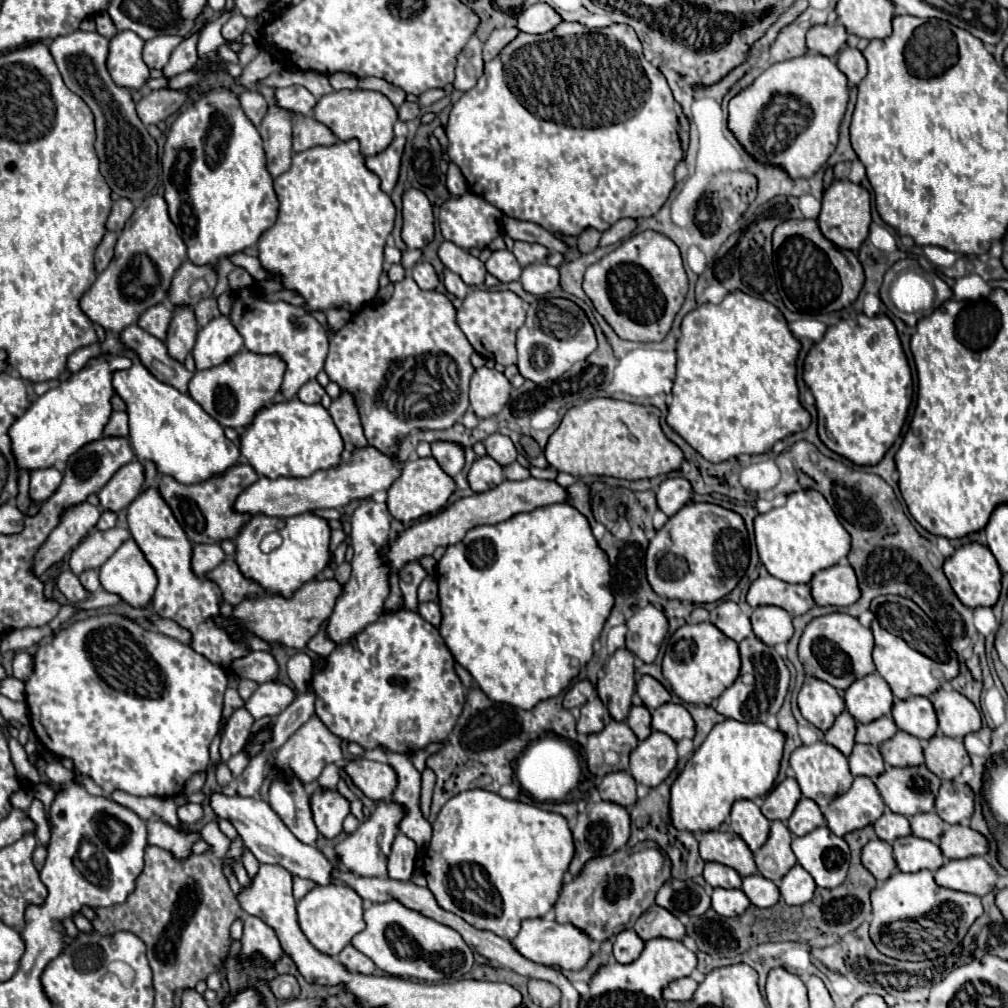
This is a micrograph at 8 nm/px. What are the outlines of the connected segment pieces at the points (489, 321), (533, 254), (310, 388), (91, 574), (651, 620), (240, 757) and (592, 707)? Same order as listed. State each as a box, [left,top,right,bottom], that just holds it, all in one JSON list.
[[457,290,523,366],[513,242,549,268],[297,380,325,404],[79,570,99,592],[627,604,667,664],[227,748,249,776],[577,696,611,734]]

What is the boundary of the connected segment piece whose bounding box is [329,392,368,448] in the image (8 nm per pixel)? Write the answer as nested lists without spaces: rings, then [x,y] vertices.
[[[341,392],[341,396],[331,404],[329,414],[331,414],[335,426],[339,428],[345,443],[352,443],[358,448],[368,445],[366,437],[363,436],[363,428],[361,428],[359,414],[357,414],[351,394]]]

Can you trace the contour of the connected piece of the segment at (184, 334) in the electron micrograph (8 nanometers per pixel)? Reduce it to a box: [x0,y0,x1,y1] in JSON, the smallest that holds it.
[165,308,197,362]

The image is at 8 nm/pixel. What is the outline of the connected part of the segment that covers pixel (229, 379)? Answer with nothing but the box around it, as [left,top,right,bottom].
[189,350,285,432]

